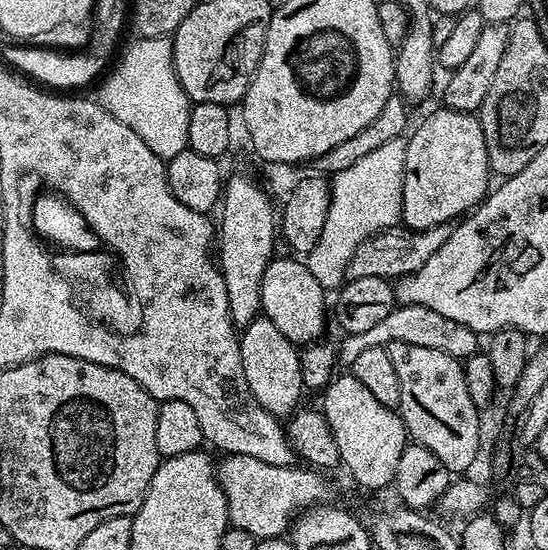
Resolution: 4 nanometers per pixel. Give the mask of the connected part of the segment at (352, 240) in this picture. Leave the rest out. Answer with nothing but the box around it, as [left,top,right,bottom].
[304,136,405,291]

